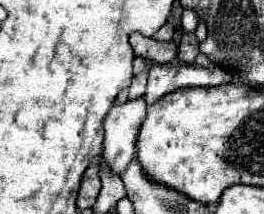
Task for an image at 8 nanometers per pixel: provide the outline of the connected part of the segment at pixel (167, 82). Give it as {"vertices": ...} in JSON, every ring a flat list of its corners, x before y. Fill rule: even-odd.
{"vertices":[[199,54,195,64,169,64,169,66,153,66,149,72,149,84,145,92,147,104,157,102,161,96,171,94,179,88,187,86,221,86,231,84,235,76,227,72,221,64,207,60,207,56]]}

